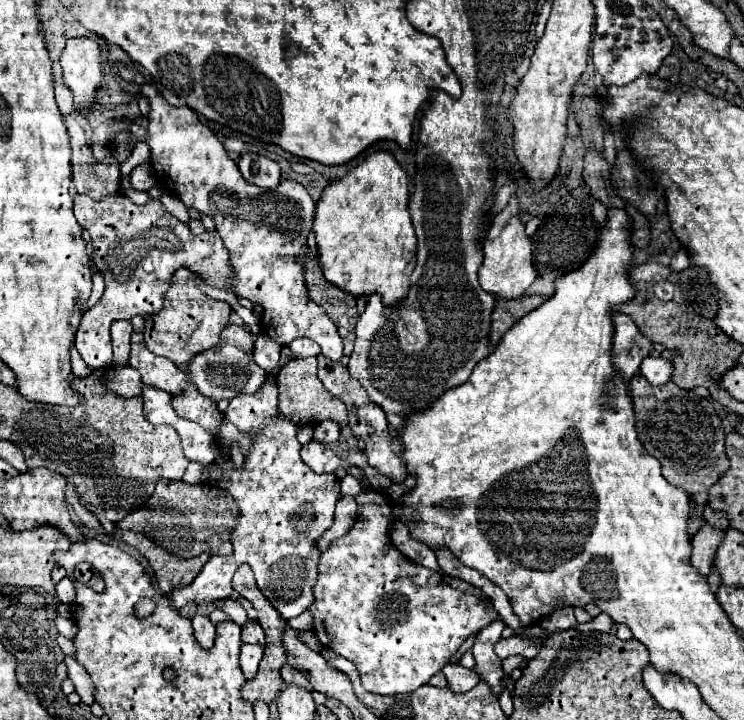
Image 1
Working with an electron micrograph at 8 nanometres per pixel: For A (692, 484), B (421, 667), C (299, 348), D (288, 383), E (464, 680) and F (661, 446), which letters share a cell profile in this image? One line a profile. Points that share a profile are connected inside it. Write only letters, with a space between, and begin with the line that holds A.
A F
B
C
D
E

